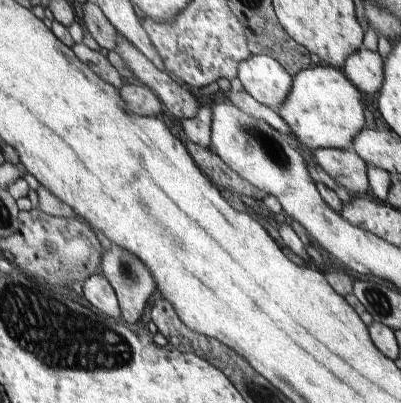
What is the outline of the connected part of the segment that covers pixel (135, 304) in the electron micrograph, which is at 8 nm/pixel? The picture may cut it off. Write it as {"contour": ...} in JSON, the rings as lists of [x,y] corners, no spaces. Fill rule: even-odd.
{"contour":[[[112,245],[111,250],[104,250],[103,252],[100,272],[111,281],[112,288],[115,289],[124,322],[136,324],[142,318],[146,304],[148,304],[148,298],[157,286],[150,270],[135,254]]]}

